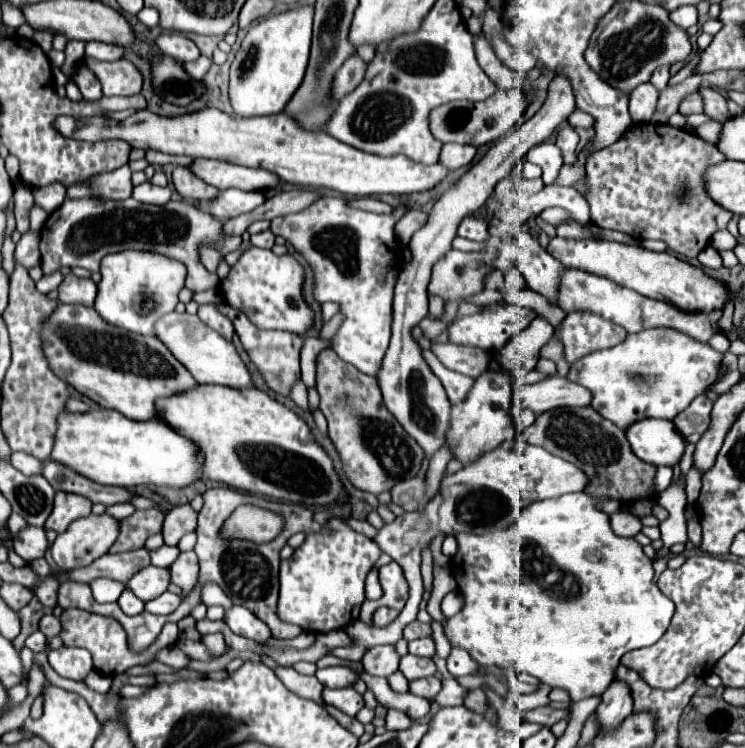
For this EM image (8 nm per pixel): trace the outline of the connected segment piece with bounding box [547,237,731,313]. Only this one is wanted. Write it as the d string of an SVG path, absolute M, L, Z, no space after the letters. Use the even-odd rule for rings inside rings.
M551 239L547 251L559 259L565 267L583 269L593 275L601 275L605 279L615 281L617 285L623 285L627 289L633 289L645 297L669 301L675 307L683 311L715 311L723 309L729 293L725 285L709 275L705 275L699 267L677 259L671 253L655 253L649 249L643 249L641 245L625 245L615 241L603 241L603 239Z

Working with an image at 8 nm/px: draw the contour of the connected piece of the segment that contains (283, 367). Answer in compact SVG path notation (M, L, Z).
M217 303L219 311L223 315L227 315L235 327L235 333L239 335L239 341L243 343L243 349L247 351L251 363L255 363L257 371L261 373L263 381L267 383L267 387L279 395L289 395L295 381L299 379L299 353L303 347L303 337L295 335L295 333L287 333L287 331L265 331L255 327L241 311L225 305L225 303Z

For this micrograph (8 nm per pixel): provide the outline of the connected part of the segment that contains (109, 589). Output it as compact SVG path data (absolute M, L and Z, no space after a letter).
M95 579L91 583L91 591L93 591L93 597L101 603L111 603L111 601L117 601L119 595L123 593L125 585L119 583L119 581L111 581L111 579Z

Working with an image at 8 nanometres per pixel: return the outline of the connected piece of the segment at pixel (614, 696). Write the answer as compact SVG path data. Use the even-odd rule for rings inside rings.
M613 681L601 699L603 701L595 711L599 731L613 731L619 723L623 723L623 719L627 719L629 713L633 713L631 691L623 681Z

